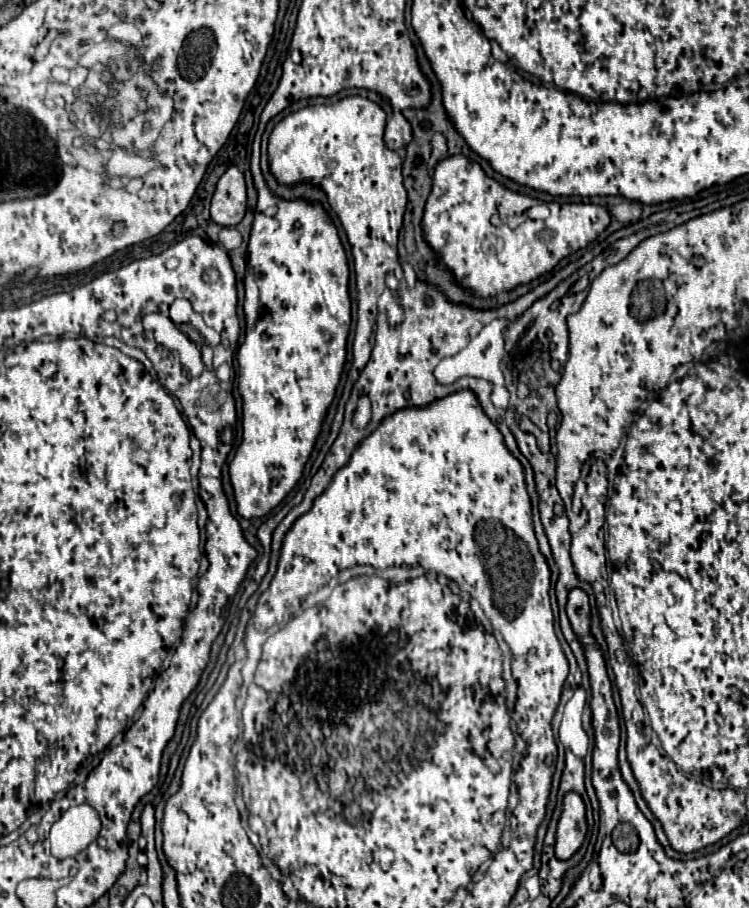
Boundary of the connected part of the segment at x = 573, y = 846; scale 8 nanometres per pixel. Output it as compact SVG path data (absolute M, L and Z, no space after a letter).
M569 792L565 794L565 808L557 824L555 856L559 860L569 860L583 846L585 834L587 834L585 804L579 794Z

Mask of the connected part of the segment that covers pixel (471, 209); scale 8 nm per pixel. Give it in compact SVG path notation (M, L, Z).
M463 154L449 156L449 158L445 158L445 160L441 160L441 162L437 164L435 174L433 174L433 188L431 188L429 200L427 200L427 204L425 204L425 214L423 214L425 240L427 240L427 242L429 242L429 244L441 254L445 266L453 270L455 278L457 278L465 288L473 290L475 296L483 296L483 298L485 298L485 296L495 296L495 294L499 294L499 292L511 290L511 288L515 288L517 284L531 282L531 280L535 280L537 276L541 276L541 274L549 272L549 270L553 270L561 258L569 256L571 252L577 252L579 248L585 248L585 246L587 246L591 240L595 240L595 238L597 238L597 236L609 226L609 222L611 222L611 214L609 214L609 210L603 208L603 206L599 206L599 204L561 204L559 208L557 208L557 206L551 206L551 208L555 208L555 210L551 210L551 216L549 216L547 220L537 220L537 222L535 222L535 220L525 220L525 222L517 224L517 228L511 228L511 226L507 224L509 218L513 218L515 214L523 214L523 208L531 208L533 204L537 204L537 200L527 198L527 196L523 196L523 194L519 194L519 192L513 192L513 190L505 188L503 184L499 184L497 180L493 180L491 176L487 176L487 174L483 172L483 168L481 168L477 162L471 162L467 156L463 156Z

